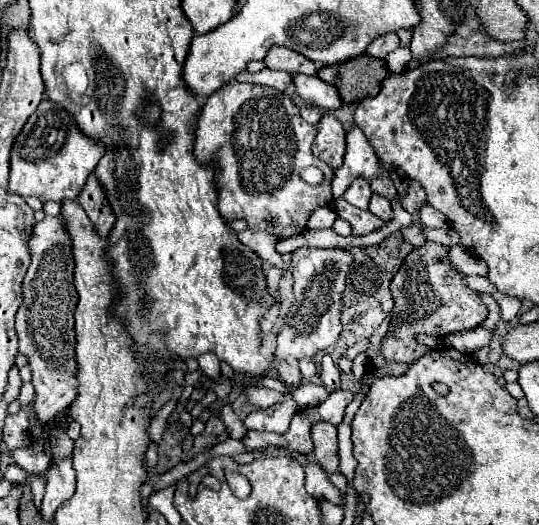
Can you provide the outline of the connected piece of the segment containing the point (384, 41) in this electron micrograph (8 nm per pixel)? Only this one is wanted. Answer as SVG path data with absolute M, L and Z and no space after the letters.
M383 34L379 38L375 38L369 48L367 54L373 58L385 58L389 52L393 52L395 48L399 48L399 36L397 34Z

